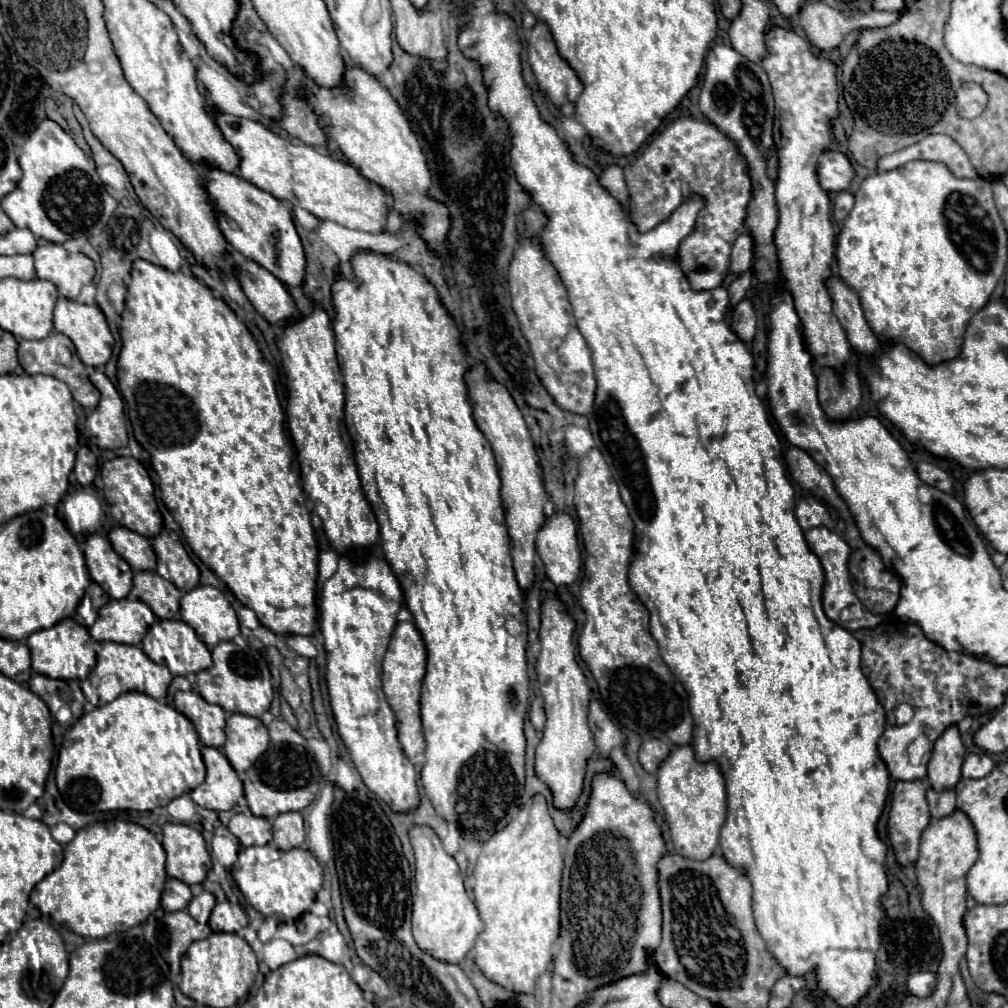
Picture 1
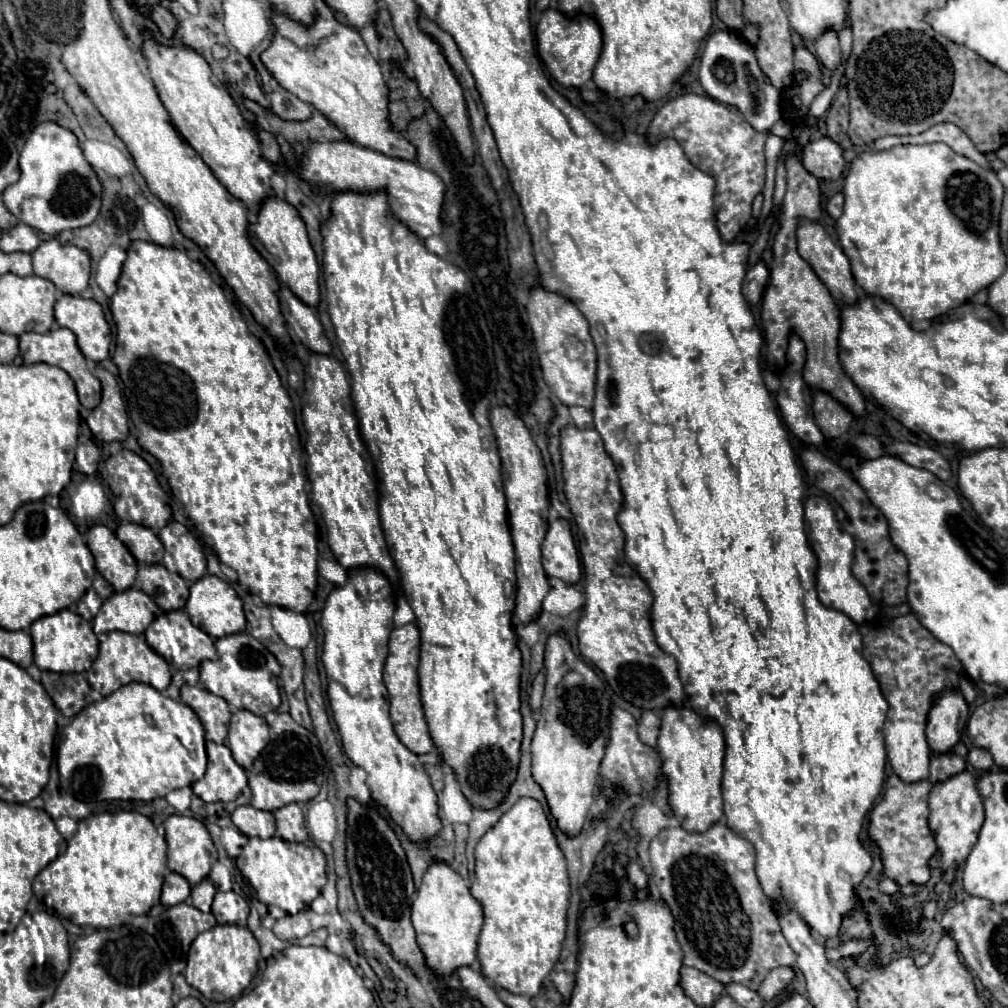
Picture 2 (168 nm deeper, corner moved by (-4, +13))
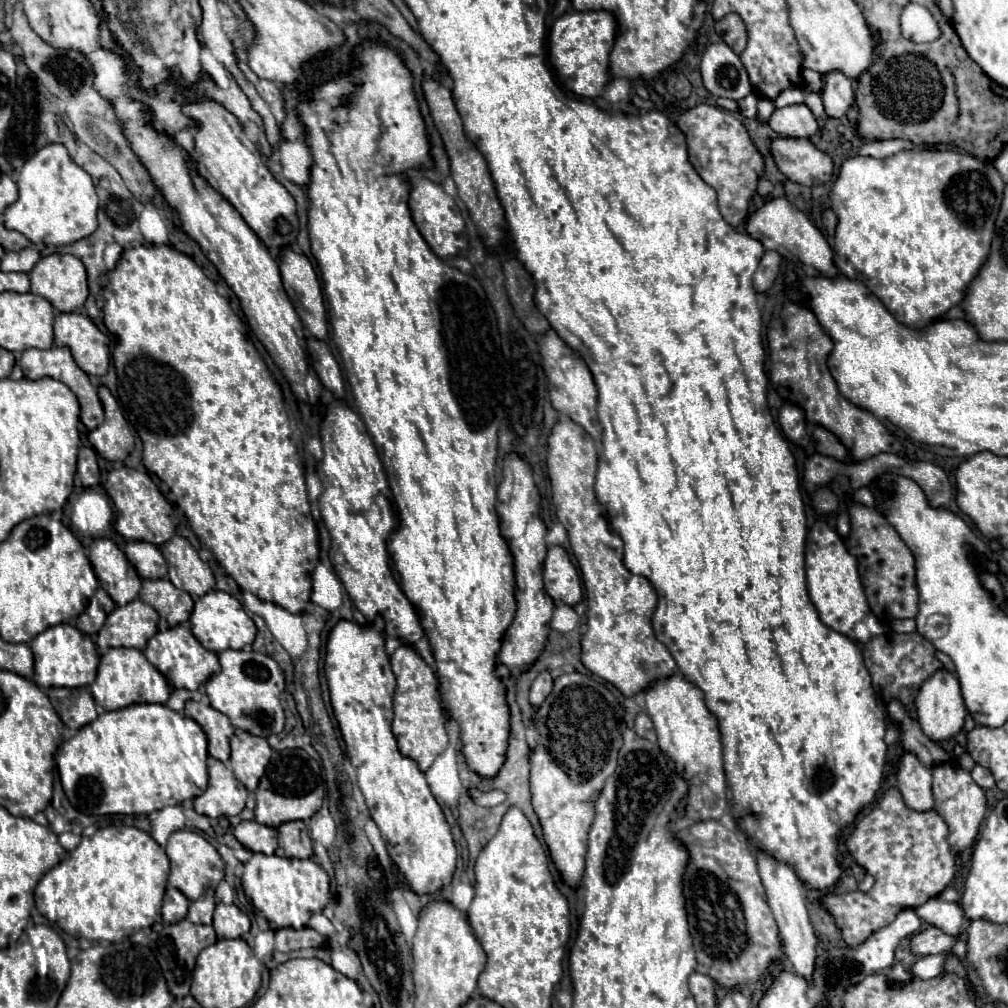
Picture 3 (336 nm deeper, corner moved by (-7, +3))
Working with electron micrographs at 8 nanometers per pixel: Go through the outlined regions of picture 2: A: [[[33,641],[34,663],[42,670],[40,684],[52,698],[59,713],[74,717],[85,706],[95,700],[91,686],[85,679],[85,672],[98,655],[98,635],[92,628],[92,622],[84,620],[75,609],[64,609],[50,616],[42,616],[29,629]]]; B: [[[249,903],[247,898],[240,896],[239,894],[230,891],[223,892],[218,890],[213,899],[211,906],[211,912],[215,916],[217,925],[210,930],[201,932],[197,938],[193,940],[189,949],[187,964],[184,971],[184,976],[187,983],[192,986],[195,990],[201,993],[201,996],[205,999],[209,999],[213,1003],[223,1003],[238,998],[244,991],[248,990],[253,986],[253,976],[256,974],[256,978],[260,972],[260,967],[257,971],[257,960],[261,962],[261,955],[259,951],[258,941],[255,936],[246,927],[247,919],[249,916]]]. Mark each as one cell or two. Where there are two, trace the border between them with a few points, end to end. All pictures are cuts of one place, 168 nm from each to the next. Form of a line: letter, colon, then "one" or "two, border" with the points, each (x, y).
A: two, border (42, 671), (63, 672), (84, 673)
B: two, border (217, 925), (219, 923), (234, 923), (245, 927)

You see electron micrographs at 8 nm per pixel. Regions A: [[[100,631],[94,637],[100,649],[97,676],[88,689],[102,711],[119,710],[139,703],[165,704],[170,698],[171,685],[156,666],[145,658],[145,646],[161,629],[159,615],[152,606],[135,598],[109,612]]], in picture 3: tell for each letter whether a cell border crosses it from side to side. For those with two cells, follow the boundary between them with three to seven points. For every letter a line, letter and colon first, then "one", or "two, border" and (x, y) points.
A: two, border (100, 650), (107, 647), (123, 646), (136, 647), (143, 651)

